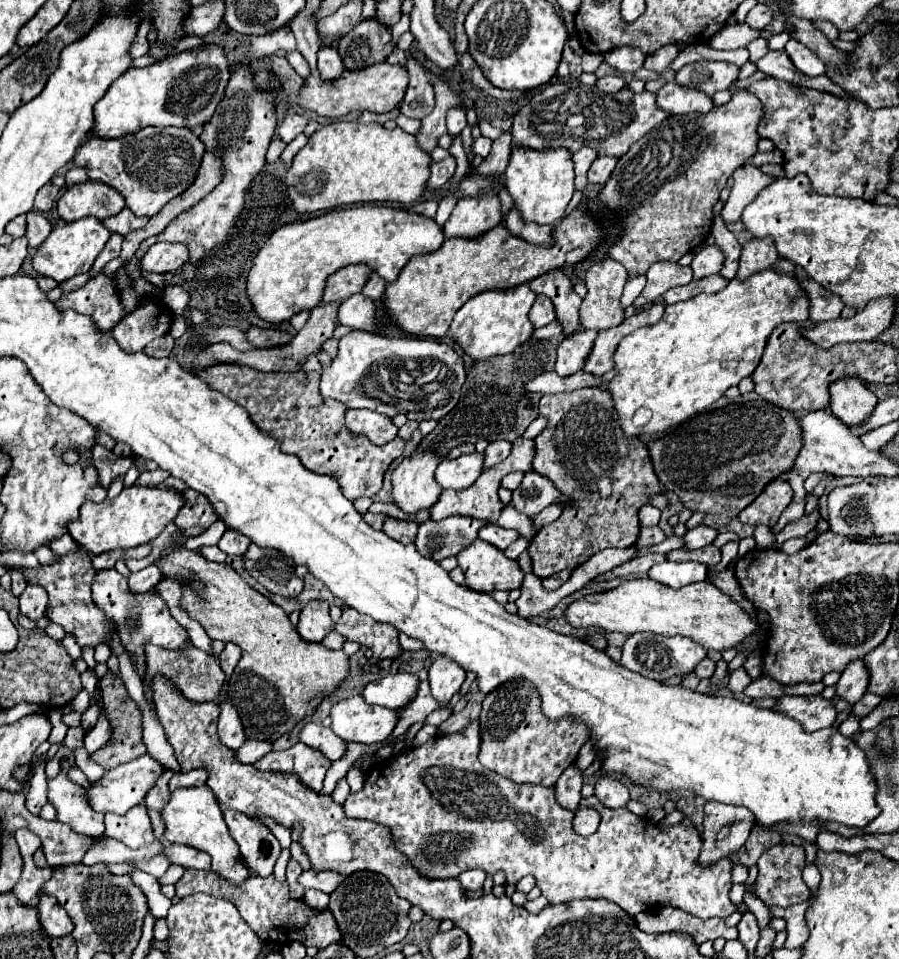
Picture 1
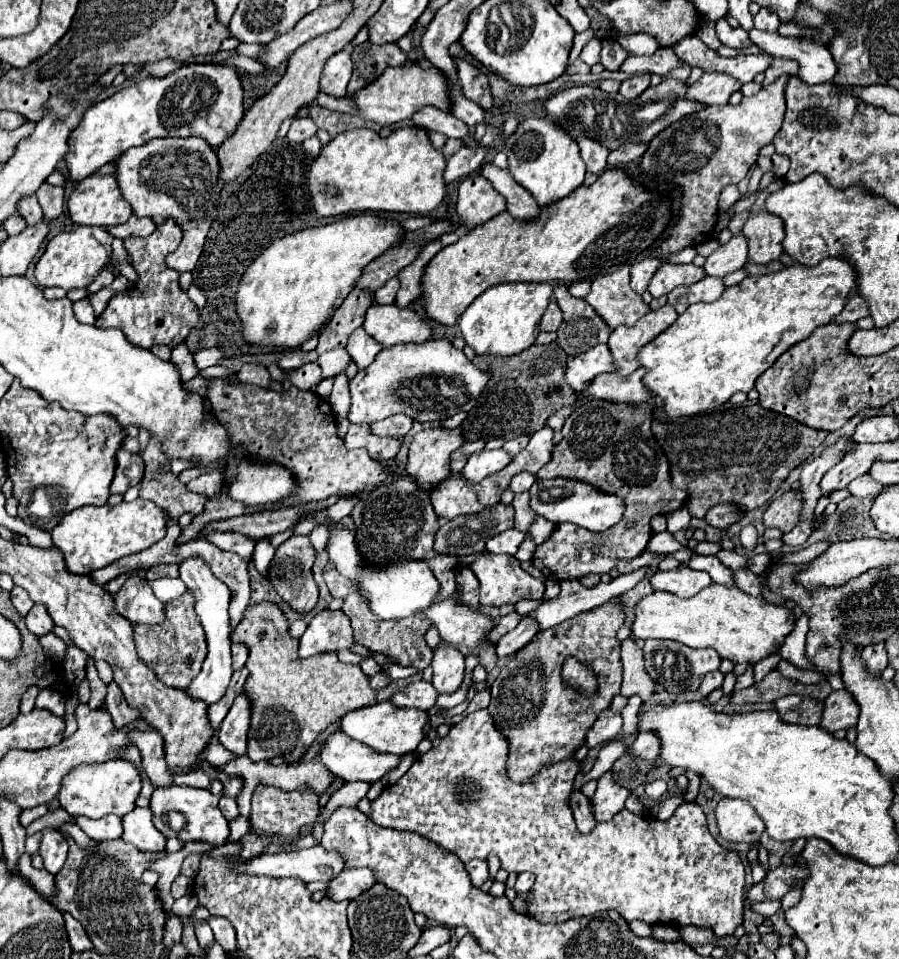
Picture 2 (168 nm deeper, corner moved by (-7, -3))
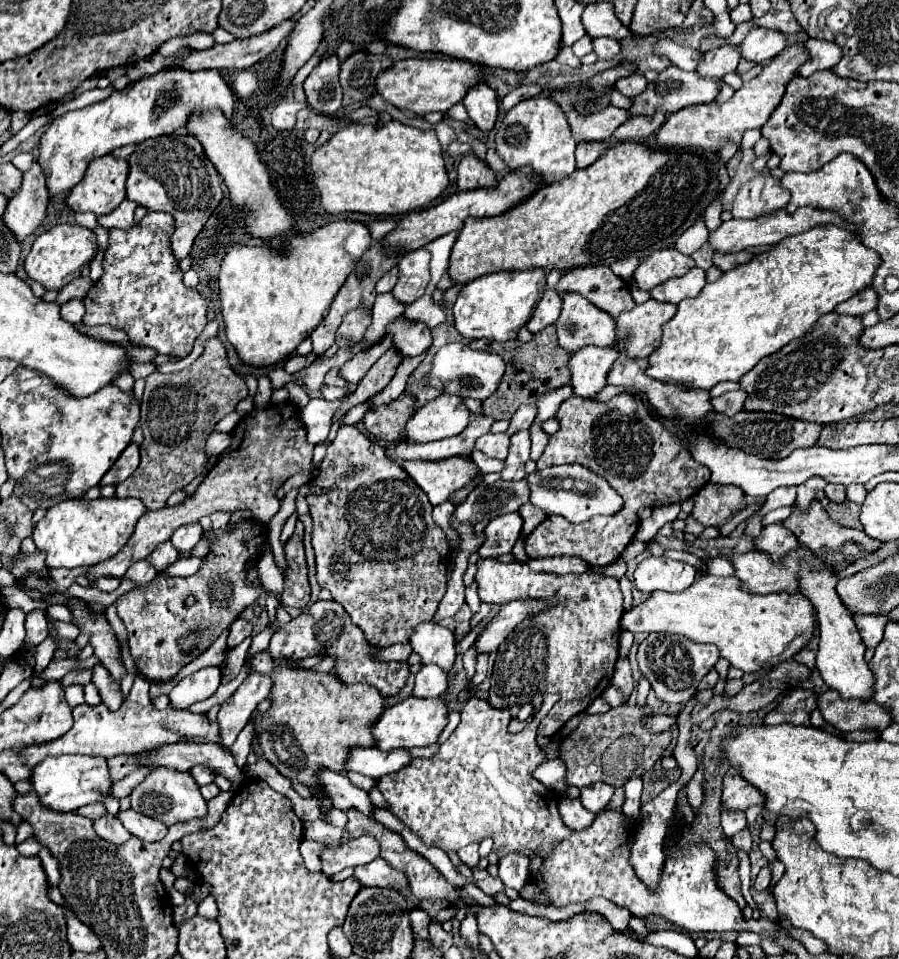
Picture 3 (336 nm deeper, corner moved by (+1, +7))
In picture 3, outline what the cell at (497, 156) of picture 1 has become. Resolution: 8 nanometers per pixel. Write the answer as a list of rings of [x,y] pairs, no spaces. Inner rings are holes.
[[[535,84],[516,87],[502,99],[501,107],[505,112],[508,112],[520,101],[531,98],[539,94],[541,91],[542,89],[539,86],[535,86]]]

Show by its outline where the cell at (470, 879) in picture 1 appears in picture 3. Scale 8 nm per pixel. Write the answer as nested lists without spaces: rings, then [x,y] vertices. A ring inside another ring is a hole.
[[[471,844],[471,846],[465,846],[461,848],[459,852],[459,858],[463,864],[467,864],[469,868],[475,868],[479,864],[479,854],[477,854],[477,844]]]

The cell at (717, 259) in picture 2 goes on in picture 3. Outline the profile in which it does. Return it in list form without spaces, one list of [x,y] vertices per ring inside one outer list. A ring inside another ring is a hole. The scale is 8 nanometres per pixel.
[[[799,208],[795,214],[787,214],[785,210],[777,210],[767,218],[755,218],[755,220],[735,220],[733,218],[729,222],[723,222],[717,230],[713,230],[709,234],[709,246],[711,246],[713,252],[733,254],[733,252],[741,252],[741,250],[747,250],[747,248],[753,248],[753,246],[763,246],[763,244],[773,246],[787,236],[807,232],[807,230],[811,230],[815,226],[821,226],[821,224],[837,224],[841,228],[851,228],[835,212],[817,212],[815,208]]]

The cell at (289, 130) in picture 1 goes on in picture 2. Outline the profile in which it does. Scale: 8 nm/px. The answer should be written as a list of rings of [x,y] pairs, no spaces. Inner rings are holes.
[[[299,116],[293,120],[289,132],[287,132],[287,140],[293,144],[301,144],[303,140],[311,138],[317,132],[317,126],[313,124],[313,120],[309,116]]]

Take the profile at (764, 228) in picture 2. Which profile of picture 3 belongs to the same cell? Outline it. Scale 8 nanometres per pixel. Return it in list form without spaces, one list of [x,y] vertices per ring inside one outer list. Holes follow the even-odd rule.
[[[759,174],[745,186],[741,186],[735,202],[733,202],[733,216],[747,216],[747,218],[761,218],[769,216],[775,210],[785,208],[789,202],[789,190],[781,188],[779,180],[769,174]]]

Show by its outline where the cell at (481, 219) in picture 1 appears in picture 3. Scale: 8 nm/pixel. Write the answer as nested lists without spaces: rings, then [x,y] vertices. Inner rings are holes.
[[[473,154],[461,158],[457,166],[457,186],[459,190],[477,190],[497,186],[497,176],[487,164],[477,160]]]

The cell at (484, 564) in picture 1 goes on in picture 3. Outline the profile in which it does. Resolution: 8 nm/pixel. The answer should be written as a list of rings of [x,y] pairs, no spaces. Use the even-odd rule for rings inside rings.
[[[483,558],[477,562],[477,592],[483,602],[511,602],[519,598],[547,598],[553,606],[539,614],[533,616],[525,622],[521,622],[513,634],[501,642],[491,674],[491,688],[489,688],[489,704],[499,710],[509,710],[511,718],[517,716],[519,708],[525,702],[531,702],[535,694],[553,694],[557,692],[561,698],[559,702],[551,708],[551,712],[541,720],[539,724],[539,734],[541,736],[553,736],[557,734],[563,724],[573,718],[579,712],[585,712],[587,706],[603,694],[603,690],[611,684],[613,678],[613,668],[619,658],[617,646],[619,646],[619,620],[623,614],[623,596],[619,590],[619,580],[617,578],[607,578],[603,574],[567,574],[567,576],[557,576],[557,574],[539,574],[533,572],[527,564],[513,562],[513,564],[503,564],[497,558]]]

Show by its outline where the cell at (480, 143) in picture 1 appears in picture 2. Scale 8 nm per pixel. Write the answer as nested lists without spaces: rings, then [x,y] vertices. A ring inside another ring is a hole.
[[[463,146],[457,154],[453,154],[447,160],[447,168],[445,168],[445,182],[453,182],[453,180],[461,180],[465,176],[469,176],[471,172],[475,172],[487,158],[487,148],[469,148]]]

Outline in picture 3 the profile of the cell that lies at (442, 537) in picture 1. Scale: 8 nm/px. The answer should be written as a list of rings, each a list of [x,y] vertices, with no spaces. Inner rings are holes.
[[[497,480],[495,484],[479,484],[465,502],[461,502],[453,518],[457,522],[471,522],[477,524],[481,520],[491,520],[501,514],[517,512],[519,506],[523,506],[529,500],[529,486],[527,480],[517,480],[517,482],[505,482]]]

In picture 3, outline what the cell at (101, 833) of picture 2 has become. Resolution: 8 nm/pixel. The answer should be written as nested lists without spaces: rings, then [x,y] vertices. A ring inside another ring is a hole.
[[[103,814],[101,818],[93,820],[93,828],[101,838],[113,844],[123,844],[131,838],[129,832],[123,828],[123,824],[117,820],[117,816],[111,816],[111,814]]]

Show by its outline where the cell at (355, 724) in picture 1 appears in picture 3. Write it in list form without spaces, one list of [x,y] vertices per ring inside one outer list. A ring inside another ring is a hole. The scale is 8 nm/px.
[[[409,696],[381,712],[381,720],[373,724],[373,736],[377,736],[377,748],[393,750],[393,748],[411,748],[411,746],[427,746],[437,740],[441,730],[447,724],[447,706],[441,698],[415,698]]]

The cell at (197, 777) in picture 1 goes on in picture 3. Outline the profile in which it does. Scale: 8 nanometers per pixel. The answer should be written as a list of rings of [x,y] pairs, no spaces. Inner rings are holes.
[[[195,766],[195,768],[189,770],[189,774],[195,778],[195,782],[197,782],[199,786],[205,786],[205,784],[213,782],[213,778],[215,778],[215,774],[213,774],[207,766]]]

